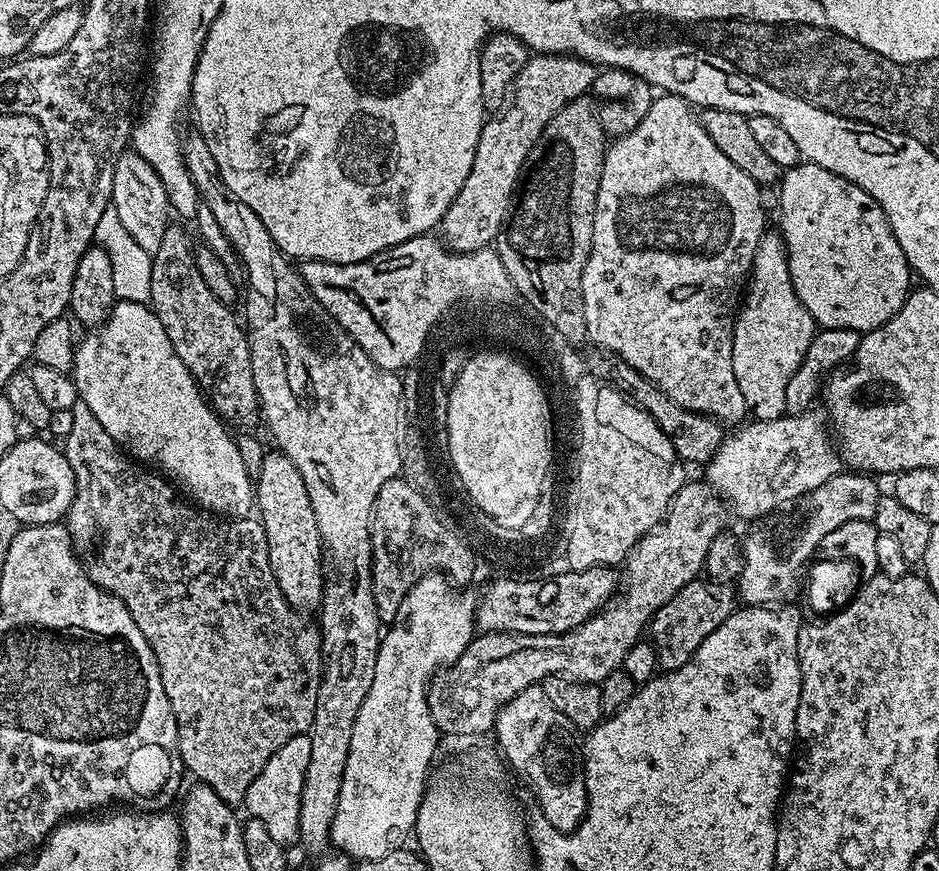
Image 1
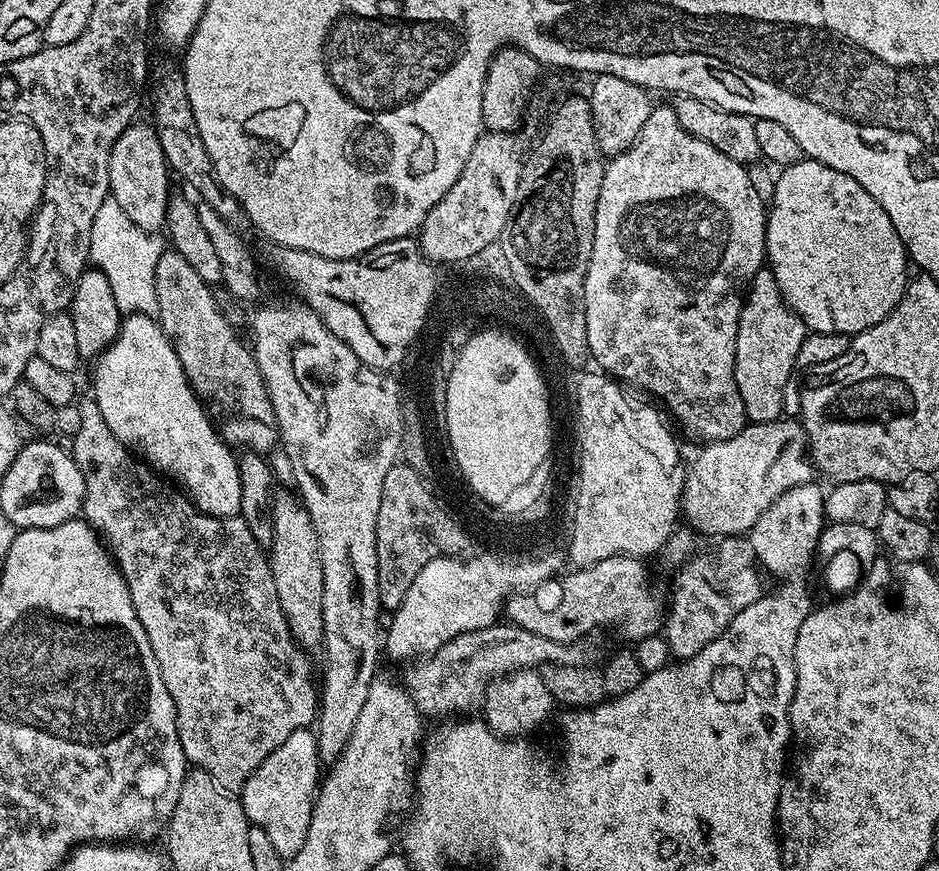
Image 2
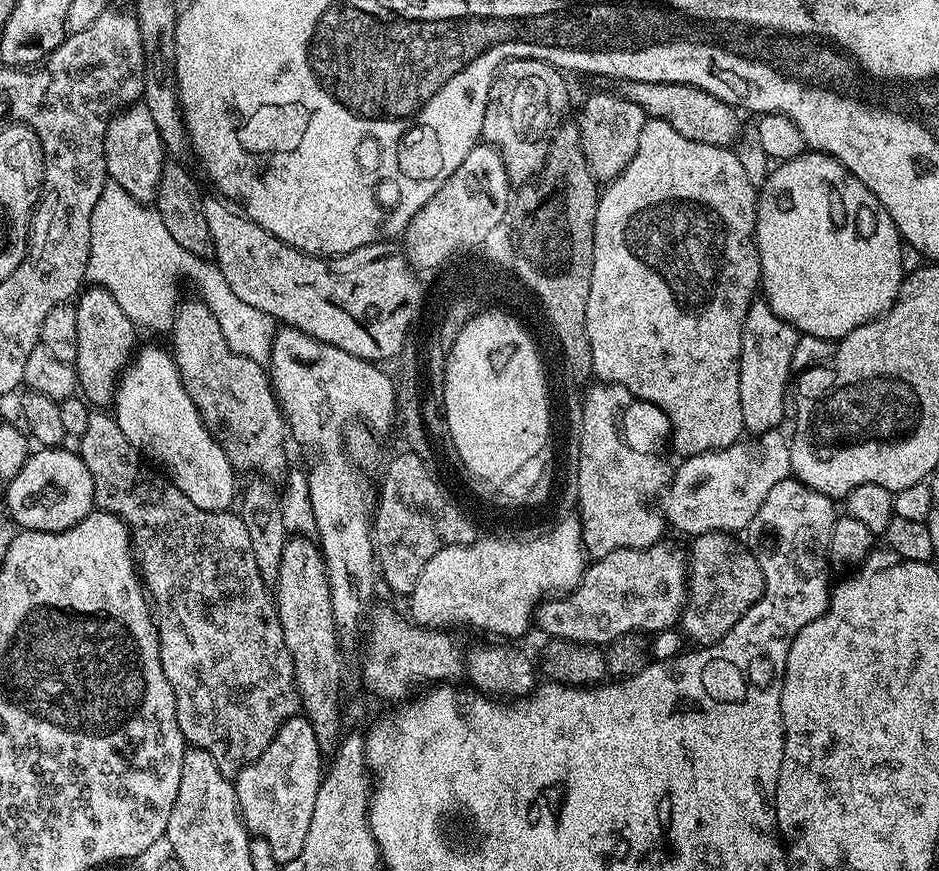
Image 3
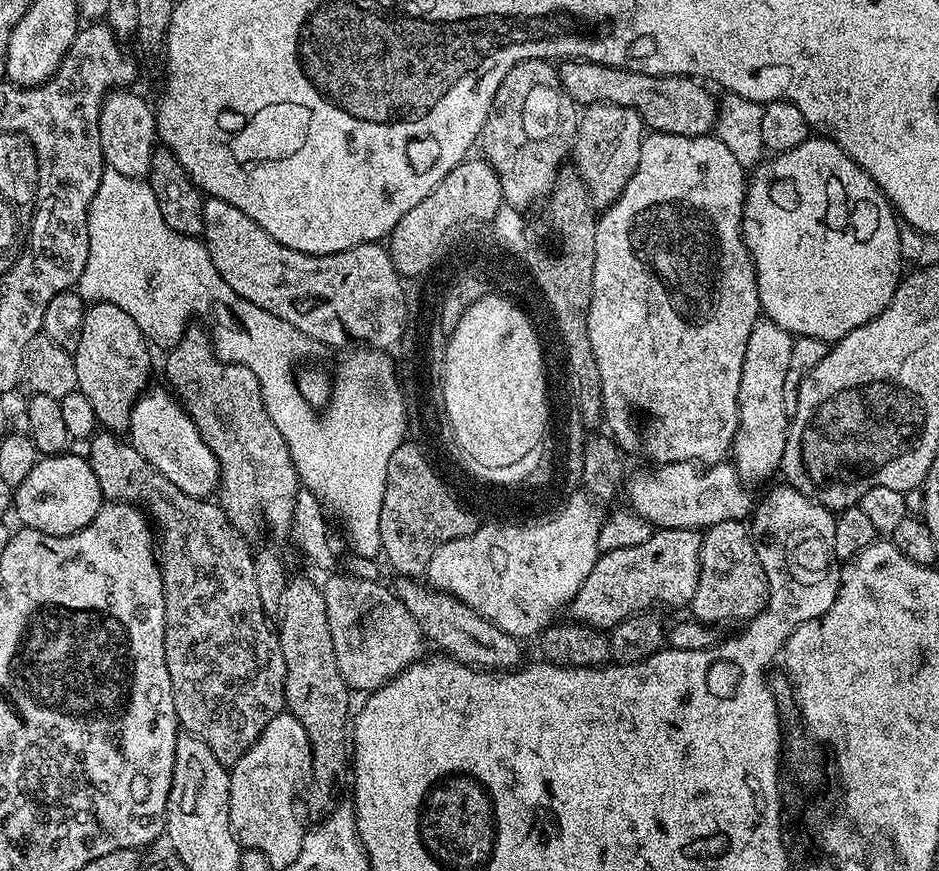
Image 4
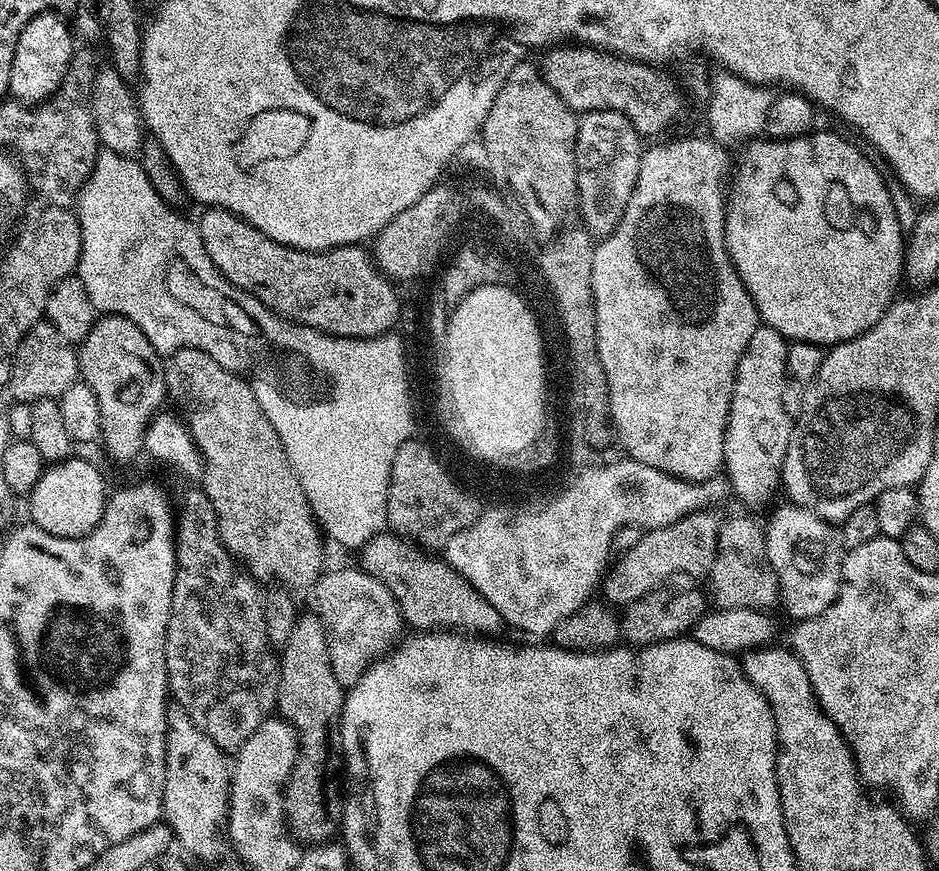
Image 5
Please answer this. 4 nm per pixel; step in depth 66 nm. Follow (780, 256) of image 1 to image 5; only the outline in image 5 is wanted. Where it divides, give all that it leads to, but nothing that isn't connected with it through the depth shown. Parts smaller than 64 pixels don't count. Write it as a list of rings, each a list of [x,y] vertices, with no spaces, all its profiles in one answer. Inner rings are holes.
[[[761,326],[754,330],[750,342],[746,342],[746,350],[738,362],[736,381],[730,402],[728,425],[724,435],[724,467],[723,475],[733,497],[737,496],[748,508],[767,509],[776,496],[776,488],[781,487],[782,473],[786,450],[792,437],[793,417],[786,414],[786,406],[782,406],[782,386],[786,382],[786,354],[789,341],[785,340],[778,330]]]

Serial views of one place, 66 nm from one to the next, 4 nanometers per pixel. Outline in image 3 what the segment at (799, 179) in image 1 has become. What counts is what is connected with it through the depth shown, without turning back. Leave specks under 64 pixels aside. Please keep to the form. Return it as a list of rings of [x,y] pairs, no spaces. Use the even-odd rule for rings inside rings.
[[[805,150],[798,158],[777,163],[771,169],[766,178],[763,188],[759,189],[758,199],[756,202],[756,249],[760,255],[760,282],[762,285],[763,299],[768,301],[768,305],[782,318],[787,324],[796,327],[797,332],[813,336],[814,338],[826,338],[827,340],[841,341],[846,334],[858,330],[858,326],[868,324],[872,320],[879,318],[883,312],[888,312],[890,306],[898,298],[900,287],[906,275],[902,266],[902,250],[905,245],[900,239],[900,232],[894,226],[890,214],[870,194],[870,190],[842,162],[838,162],[833,156],[827,156],[821,152]]]

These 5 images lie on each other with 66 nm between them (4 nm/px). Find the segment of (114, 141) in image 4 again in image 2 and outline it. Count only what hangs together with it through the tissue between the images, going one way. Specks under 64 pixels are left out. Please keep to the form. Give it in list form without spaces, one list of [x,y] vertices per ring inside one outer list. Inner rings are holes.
[[[140,123],[129,124],[126,130],[122,130],[122,134],[118,134],[118,142],[112,144],[108,190],[111,199],[118,202],[118,206],[124,211],[126,218],[134,222],[134,226],[156,234],[164,228],[170,195],[170,169],[162,154],[155,127],[151,123]]]

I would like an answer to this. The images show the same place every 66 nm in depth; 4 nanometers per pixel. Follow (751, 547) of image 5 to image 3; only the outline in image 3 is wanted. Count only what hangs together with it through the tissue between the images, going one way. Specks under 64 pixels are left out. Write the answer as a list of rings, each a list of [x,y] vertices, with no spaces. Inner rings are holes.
[[[707,532],[691,541],[688,570],[688,601],[680,616],[679,627],[693,645],[716,644],[726,633],[764,597],[764,575],[758,562],[735,535]]]

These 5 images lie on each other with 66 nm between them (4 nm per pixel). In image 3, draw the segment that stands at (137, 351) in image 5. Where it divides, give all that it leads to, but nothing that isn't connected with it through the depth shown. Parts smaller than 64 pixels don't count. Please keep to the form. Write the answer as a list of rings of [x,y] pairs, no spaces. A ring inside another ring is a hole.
[[[85,287],[75,297],[74,303],[78,314],[78,358],[74,365],[76,382],[83,399],[89,405],[104,410],[115,401],[120,374],[128,367],[137,347],[138,328],[130,318],[126,318],[122,306],[114,302],[114,294],[105,288]]]

